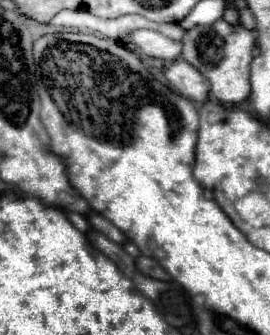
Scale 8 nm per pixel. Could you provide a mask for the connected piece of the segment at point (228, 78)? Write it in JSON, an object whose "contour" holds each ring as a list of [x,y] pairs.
{"contour":[[[218,19],[206,27],[194,27],[184,33],[180,57],[192,67],[202,71],[210,81],[210,93],[224,105],[240,105],[250,95],[250,63],[254,49],[254,31],[244,29],[242,25],[232,27],[224,19]]]}

